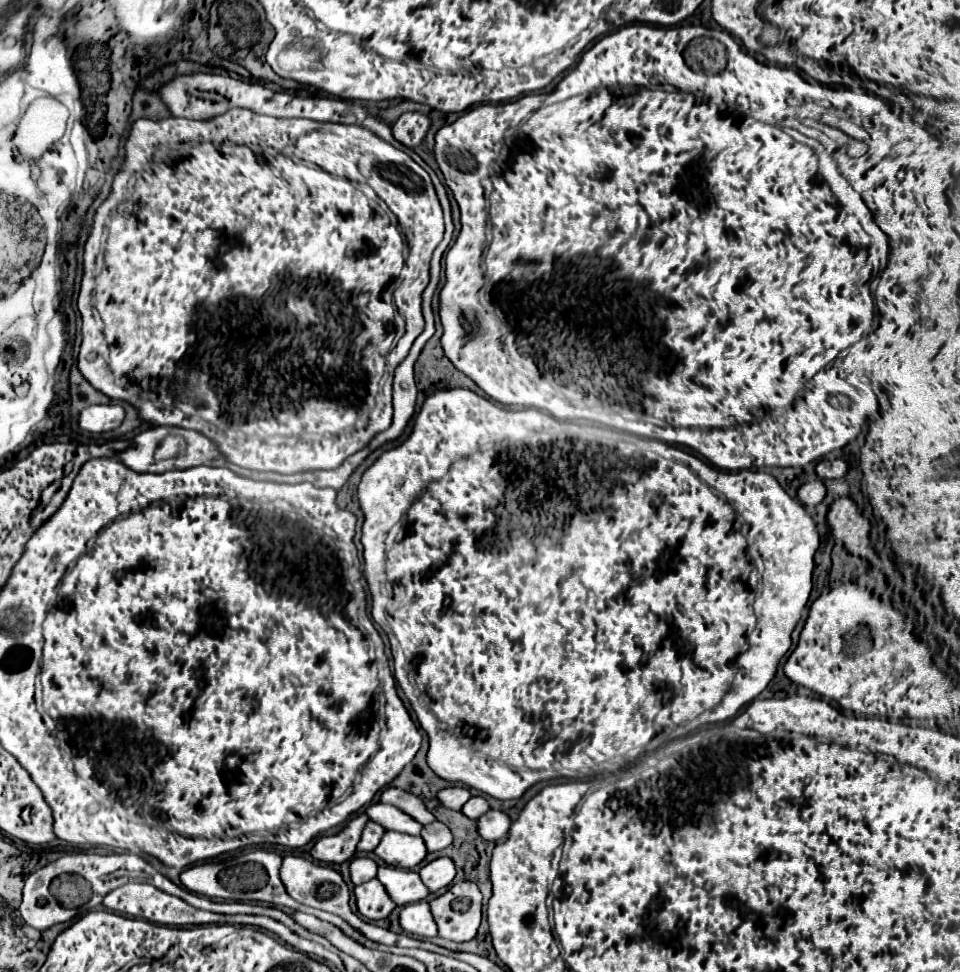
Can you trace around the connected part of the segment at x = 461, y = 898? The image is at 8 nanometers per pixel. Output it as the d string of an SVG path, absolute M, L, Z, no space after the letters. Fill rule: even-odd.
M462 880L458 884L450 886L448 892L444 892L438 898L432 898L430 906L432 906L434 920L438 924L438 934L442 938L454 940L454 942L466 942L466 940L472 940L476 936L480 922L482 922L482 892L480 892L476 882Z

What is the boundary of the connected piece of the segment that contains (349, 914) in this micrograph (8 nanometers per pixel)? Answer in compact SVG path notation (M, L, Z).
M286 856L284 862L282 862L282 870L280 870L280 878L286 886L286 892L298 900L300 904L306 904L306 906L312 906L312 908L320 908L320 910L326 910L326 912L334 912L338 916L342 916L346 922L350 922L354 928L358 928L364 936L368 936L370 940L376 940L376 942L382 942L382 944L398 944L398 946L410 946L410 948L422 948L422 950L432 950L432 952L440 952L440 954L450 954L450 950L446 948L440 948L428 940L418 940L418 938L412 938L408 934L396 934L388 928L380 928L380 926L372 926L368 924L362 916L358 916L356 912L350 910L350 890L348 890L348 884L344 882L342 874L336 872L332 866L326 866L326 864L320 864L320 862L314 862L314 860L308 860L308 858L302 858L302 856Z

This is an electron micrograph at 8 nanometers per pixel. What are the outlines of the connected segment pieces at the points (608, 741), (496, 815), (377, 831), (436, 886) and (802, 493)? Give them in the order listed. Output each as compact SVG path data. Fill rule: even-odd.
M452 388L452 390L440 390L440 392L436 392L436 394L432 394L432 396L430 396L430 398L426 398L426 402L424 402L424 404L422 404L422 410L420 410L420 412L418 412L418 414L416 414L416 418L414 418L414 426L412 426L412 432L410 432L410 436L408 436L408 438L406 438L406 440L404 440L404 442L400 442L400 444L398 444L398 446L394 446L394 448L390 448L390 450L386 450L386 452L382 452L382 454L380 454L380 458L378 458L378 460L376 460L376 462L374 462L374 464L372 464L372 466L370 466L370 468L368 468L368 470L366 470L366 472L364 472L364 474L362 474L362 482L360 482L360 486L358 486L358 500L360 500L360 508L362 508L362 512L364 512L364 526L362 526L362 546L364 546L364 574L366 574L366 582L368 582L368 590L370 590L370 594L372 594L372 618L374 618L374 622L376 622L376 624L380 624L380 626L382 626L382 628L384 628L384 630L386 630L386 632L388 632L388 637L389 637L389 642L390 642L390 648L391 648L391 653L392 653L392 656L393 656L393 665L394 665L394 677L395 677L395 679L396 679L396 680L398 680L398 681L397 681L397 683L398 683L398 686L399 686L399 688L401 688L401 689L402 689L402 690L404 690L404 694L406 694L406 698L408 698L408 700L410 700L410 702L412 702L412 708L414 708L414 712L416 712L416 716L418 716L418 720L420 720L420 726L422 726L422 728L424 728L424 730L426 730L426 732L428 732L428 738L430 738L430 750L428 750L428 766L430 766L430 768L432 768L432 770L434 770L434 772L436 772L436 774L438 774L438 776L440 776L440 778L444 778L444 780L452 780L452 782L460 782L460 784L466 784L466 786L470 786L470 788L478 788L478 790L482 790L482 792L486 792L486 794L488 794L488 796L492 796L492 798L498 798L498 800L512 800L512 798L520 798L520 796L522 796L522 794L524 794L524 792L526 792L526 790L528 790L528 788L530 788L530 786L532 786L532 784L536 784L536 782L542 782L542 780L550 780L550 778L590 778L590 776L594 776L594 774L596 774L596 772L590 772L590 770L588 770L588 768L596 768L596 764L604 764L604 760L628 760L628 752L630 752L630 762L632 762L632 760L636 760L636 758L638 758L638 756L640 756L640 754L644 754L644 752L652 752L652 750L656 750L656 748L658 748L658 746L662 746L662 744L666 744L666 742L670 742L670 740L674 740L674 738L678 738L678 730L682 730L682 728L684 728L684 726L686 726L686 730L694 730L694 728L698 728L698 726L702 726L702 724L712 724L712 722L722 722L722 720L728 720L728 718L732 718L732 716L736 716L736 714L738 714L738 710L740 710L740 708L742 708L742 706L744 706L744 704L748 704L748 702L752 702L752 700L754 700L754 698L756 698L756 696L758 696L758 694L760 694L760 692L762 692L762 690L764 690L764 688L766 688L766 686L768 686L768 682L770 682L770 680L768 680L768 676L774 676L774 674L776 674L776 666L778 666L778 662L780 662L780 658L782 658L782 656L784 656L784 654L786 654L786 652L788 652L788 650L790 650L790 646L792 646L792 632L794 632L794 628L796 628L796 624L798 624L798 620L800 620L800 612L804 612L804 608L806 608L806 602L808 602L808 598L810 598L810 590L812 590L812 570L814 570L814 552L816 552L816 550L818 550L818 544L820 544L820 538L818 538L818 528L816 528L816 522L814 522L814 518L812 518L812 516L810 516L810 514L808 514L808 512L806 512L806 510L804 510L804 508L802 508L802 506L800 506L800 504L798 504L798 502L796 502L796 500L792 500L792 498L790 498L790 496L788 496L788 494L786 494L786 490L784 490L784 488L782 488L782 486L780 486L780 484L778 484L778 482L776 482L776 478L774 478L774 476L770 476L770 474L766 474L766 472L754 472L754 470L740 470L740 472L734 472L734 474L730 474L730 472L722 472L722 470L718 470L718 468L714 468L714 466L708 466L708 464L706 464L706 462L702 462L702 460L700 460L700 458L696 458L696 456L692 456L692 454L688 454L688 452L682 452L682 450L678 450L678 448L672 448L672 446L666 446L666 448L664 448L664 452L666 452L666 456L670 456L670 458L672 458L672 460L668 460L668 458L664 458L664 456L652 456L652 452L650 452L650 450L644 450L644 448L640 448L640 446L636 446L636 444L634 444L634 442L628 442L628 440L624 440L624 438L622 438L622 436L630 436L630 434L626 434L626 432L618 432L618 430L610 430L610 428L592 428L592 426L578 426L578 424L564 424L564 422L560 422L560 420L556 420L556 418L550 418L550 416L548 416L548 414L544 414L544 412L540 412L540 410L536 410L536 408L530 408L530 410L522 410L522 412L514 412L514 410L506 410L506 408L500 408L500 406L496 406L496 404L494 404L494 402L490 402L490 400L486 400L486 398L482 398L482 396L478 396L478 394L474 394L474 392L472 392L472 390L468 390L468 388ZM486 450L492 450L492 452L496 452L496 454L508 454L508 458L500 458L500 460L498 460L498 458L468 458L468 456L472 456L472 454L476 454L476 452L486 452ZM397 534L399 534L399 535L400 535L400 539L399 539L399 540L398 540L398 542L396 542L396 544L394 544L394 546L392 546L392 550L390 550L390 552L388 552L388 554L386 554L386 539L387 539L387 537L388 537L388 535L389 535L389 536L391 536L391 535L397 535ZM754 596L756 596L756 599L755 599L755 611L756 611L756 612L740 612L740 600L742 600L742 598L750 598L750 600L752 600L752 598L754 598ZM488 612L504 612L504 616L488 616ZM744 652L746 652L746 658L748 658L748 664L744 664L744 666L740 666L740 662L742 662L742 660L740 660L740 656L744 656ZM646 662L662 662L662 666L646 666Z
M490 808L484 816L478 818L478 832L484 840L498 840L508 834L510 818L502 810Z
M370 820L370 822L364 826L364 832L362 832L358 850L362 850L362 852L372 852L372 850L376 848L376 844L380 844L384 832L386 832L386 830L380 828L380 824L376 824L376 822Z
M446 856L432 860L430 864L426 864L420 870L420 878L430 888L430 892L438 892L438 890L450 886L452 880L454 880L454 876L456 876L456 866Z
M812 480L812 482L806 482L798 488L798 500L800 504L808 506L808 508L814 508L818 506L826 496L826 488L820 480Z

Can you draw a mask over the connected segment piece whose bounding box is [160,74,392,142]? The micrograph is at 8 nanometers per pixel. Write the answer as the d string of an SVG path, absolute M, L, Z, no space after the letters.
M194 74L194 76L178 76L172 82L168 82L160 90L162 100L168 104L174 116L184 116L190 120L212 120L212 116L220 116L232 108L246 108L256 114L264 116L276 116L276 118L308 118L318 122L338 122L338 124L360 124L362 128L368 128L376 132L382 140L392 140L392 128L378 120L362 116L362 106L348 100L334 100L334 98L298 98L290 96L286 92L272 92L264 88L262 84L248 84L242 80L234 80L228 76L212 76L212 74Z

